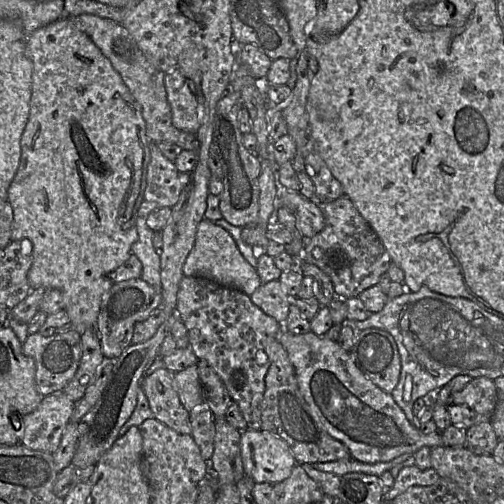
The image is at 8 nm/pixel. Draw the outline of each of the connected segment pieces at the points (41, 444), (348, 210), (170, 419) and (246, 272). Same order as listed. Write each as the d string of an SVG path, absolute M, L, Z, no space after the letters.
M63 391L43 397L37 408L23 417L24 433L20 443L31 450L54 453L75 404Z
M343 196L325 203L319 203L323 212L324 228L315 236L305 240L303 257L296 259L316 265L331 279L337 297L341 299L356 298L364 290L377 285L383 273L387 272L391 258L379 239L378 235L371 228L368 222L361 216L352 201Z
M166 368L157 369L143 378L141 389L154 419L179 434L191 435L190 412L180 402L174 375Z
M206 218L198 225L195 244L183 265L183 275L206 278L219 285L235 288L248 296L262 284L256 269L241 254L231 235Z

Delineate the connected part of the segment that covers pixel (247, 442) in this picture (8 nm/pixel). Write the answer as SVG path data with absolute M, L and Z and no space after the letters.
M242 431L240 451L245 475L255 483L282 482L298 464L288 444L267 431Z

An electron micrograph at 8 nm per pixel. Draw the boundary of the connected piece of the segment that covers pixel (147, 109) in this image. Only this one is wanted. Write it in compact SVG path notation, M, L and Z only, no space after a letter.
M84 13L66 17L69 17L81 31L91 38L120 74L123 82L141 107L148 138L154 143L170 142L183 150L198 152L200 143L197 136L181 131L172 124L171 107L167 100L164 82L165 72L158 70L147 60L128 30L121 23L93 14Z

